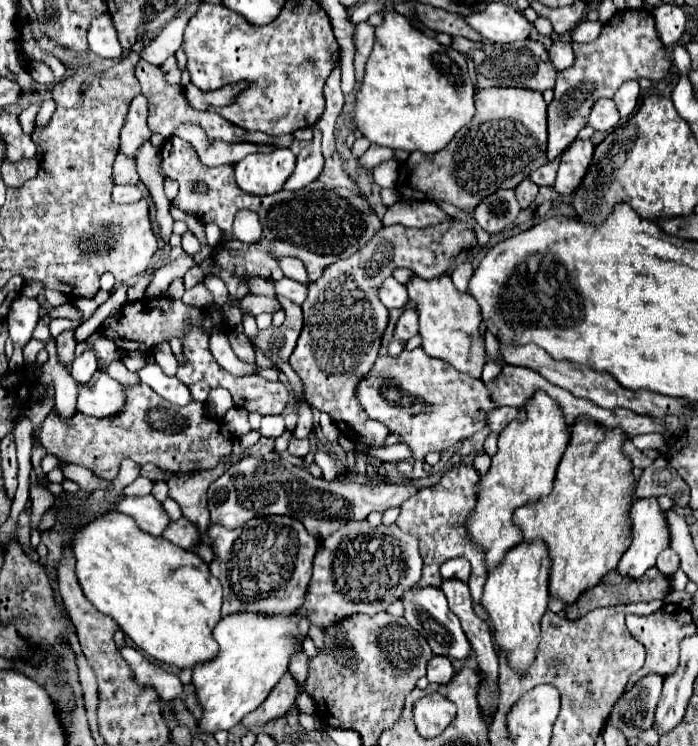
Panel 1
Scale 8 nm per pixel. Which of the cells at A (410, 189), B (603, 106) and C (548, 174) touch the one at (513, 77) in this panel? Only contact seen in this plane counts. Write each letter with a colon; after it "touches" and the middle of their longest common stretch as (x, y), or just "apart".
A: touches (512, 87)
B: apart
C: apart

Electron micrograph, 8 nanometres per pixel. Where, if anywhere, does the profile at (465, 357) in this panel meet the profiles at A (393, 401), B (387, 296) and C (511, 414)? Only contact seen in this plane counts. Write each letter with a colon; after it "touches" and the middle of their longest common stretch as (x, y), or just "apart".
A: touches (449, 363)
B: touches (407, 293)
C: apart

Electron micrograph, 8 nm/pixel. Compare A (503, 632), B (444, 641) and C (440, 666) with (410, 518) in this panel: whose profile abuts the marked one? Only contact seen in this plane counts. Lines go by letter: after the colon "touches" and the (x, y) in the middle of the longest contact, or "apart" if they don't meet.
A: touches (483, 585)
B: touches (428, 586)
C: apart

